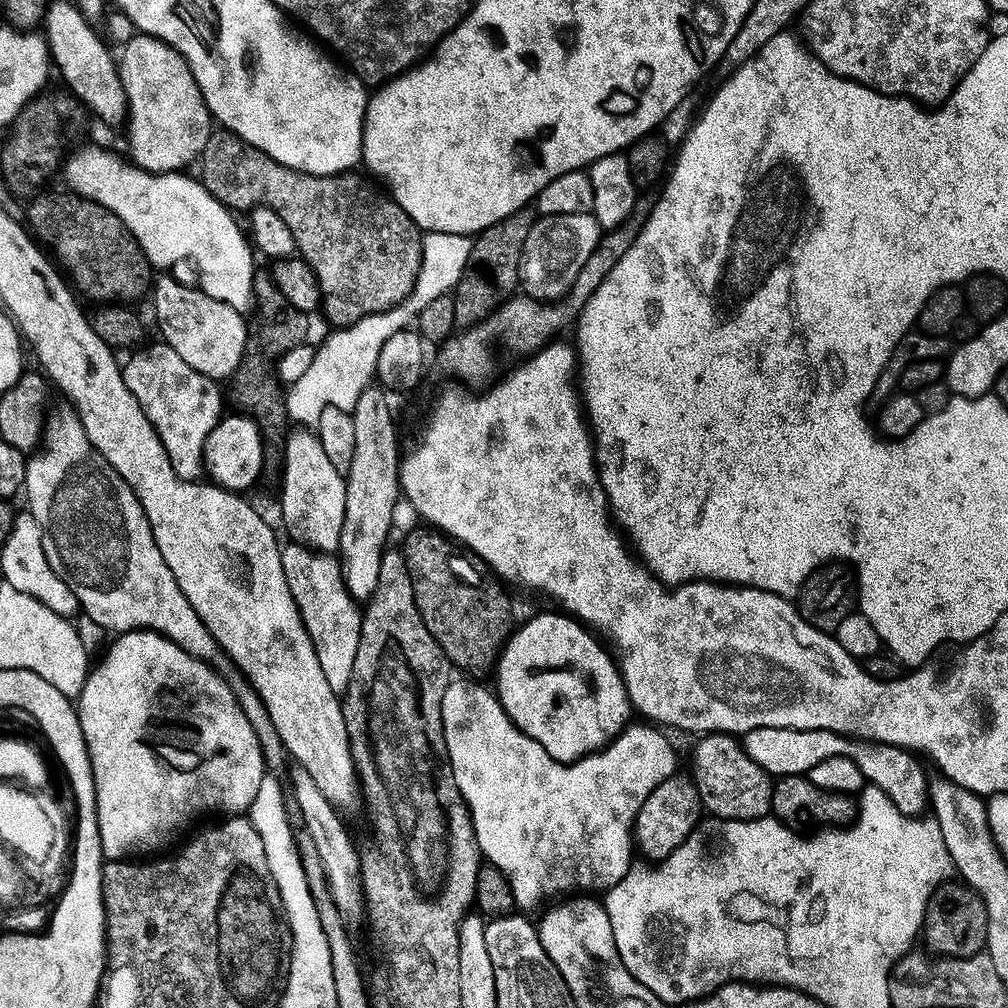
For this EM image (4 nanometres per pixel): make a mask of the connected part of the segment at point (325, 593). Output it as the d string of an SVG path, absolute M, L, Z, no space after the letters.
M288 542L288 545L285 543L281 547L280 561L286 574L286 586L290 586L290 594L298 606L304 629L310 634L318 654L322 674L326 674L326 682L330 682L330 686L342 694L348 688L354 658L360 645L362 612L344 584L341 561L335 555L313 552L295 542Z

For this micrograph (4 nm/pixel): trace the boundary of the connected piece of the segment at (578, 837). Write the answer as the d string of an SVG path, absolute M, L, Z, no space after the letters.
M453 679L446 686L446 694L442 694L442 722L444 723L444 737L448 743L448 757L452 763L452 769L454 770L454 780L458 786L458 790L462 794L462 798L466 802L468 807L468 812L472 816L472 824L474 834L476 835L478 846L480 847L481 857L487 863L493 864L498 870L502 870L502 874L506 874L506 878L510 882L510 890L514 890L514 898L516 899L516 908L520 910L528 910L524 908L536 908L539 906L543 900L551 901L553 898L563 897L565 894L571 893L573 890L579 890L584 894L600 894L609 888L613 888L616 883L620 881L621 878L625 876L627 872L633 867L634 861L632 861L632 854L634 855L634 841L633 841L633 824L636 820L636 815L639 812L639 808L642 806L643 802L646 801L647 796L650 794L659 783L663 782L664 779L668 779L673 773L677 771L678 766L676 766L676 752L672 749L672 744L663 736L661 729L656 726L649 726L647 723L639 722L640 724L635 724L635 722L629 723L625 727L624 731L612 741L611 744L607 745L603 750L598 752L591 752L590 755L582 757L580 760L573 760L571 764L561 764L560 761L556 760L550 754L546 754L546 750L538 742L534 742L534 738L530 738L522 729L515 724L510 717L506 714L506 710L501 706L500 701L496 699L495 695L491 691L488 692L480 684L471 684L468 680L456 680Z

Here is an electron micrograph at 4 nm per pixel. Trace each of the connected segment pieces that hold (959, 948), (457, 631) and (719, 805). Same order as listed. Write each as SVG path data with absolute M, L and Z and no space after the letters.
M945 882L932 889L932 898L924 906L924 926L922 940L925 940L927 951L937 957L977 956L985 951L988 942L988 919L986 906L974 889L963 882Z
M431 526L420 527L424 528L416 528L413 532L405 534L402 555L406 562L406 570L410 574L410 582L414 586L414 602L418 606L418 614L422 614L422 622L426 622L426 630L434 634L434 642L442 646L453 669L465 668L468 672L491 669L499 657L501 648L508 643L508 637L514 628L512 604L508 601L503 586L499 584L501 581L492 574L483 576L480 573L481 565L471 555L461 551L451 539L438 534L437 529Z
M710 732L699 737L692 752L690 775L697 786L703 811L725 820L762 820L772 810L773 777L750 754L735 735Z

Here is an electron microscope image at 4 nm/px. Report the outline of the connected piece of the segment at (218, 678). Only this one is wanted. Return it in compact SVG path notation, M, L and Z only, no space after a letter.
M137 630L117 635L116 640L108 648L104 661L93 667L84 682L84 689L78 697L78 715L80 729L88 747L88 761L92 763L92 781L96 787L96 821L100 831L100 850L108 860L132 858L135 852L156 854L163 844L168 844L195 816L203 812L224 812L220 814L244 814L251 809L254 798L258 794L258 786L262 786L266 769L264 769L264 752L262 743L247 721L246 714L238 706L236 695L224 677L210 664L194 658L186 650L182 650L175 642L161 636L159 632Z

